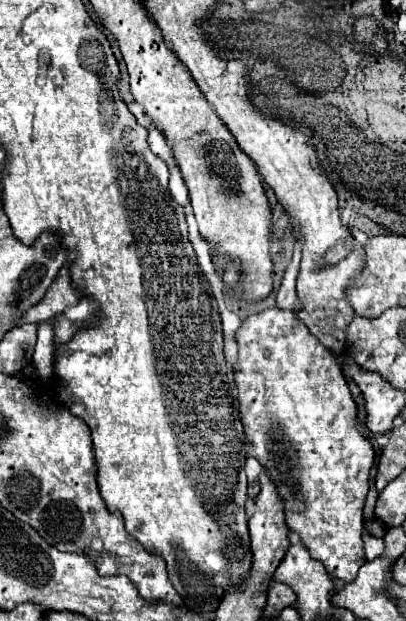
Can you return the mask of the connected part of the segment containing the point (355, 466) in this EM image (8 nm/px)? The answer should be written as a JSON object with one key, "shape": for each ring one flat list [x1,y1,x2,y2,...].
{"shape":[[275,307,275,309,265,309,261,313,249,315,241,323,241,327,235,331,233,339,237,343,237,361,233,365,233,373,235,373,235,387,237,387,241,421,243,421,243,427,245,427,247,441,251,443,249,455,253,455,261,463,261,467,271,475,271,479,275,481,277,493,281,495,281,499,285,503,287,527,301,537,301,541,307,547,307,551,311,553,311,557,321,561,329,575,351,583,355,579,359,567,365,563,365,549,363,549,363,539,361,539,361,533,363,533,363,503,365,503,365,497,367,497,367,491,369,491,367,479,369,479,369,469,373,465,373,447,355,429,355,401,353,401,351,391,349,391,349,387,345,383,345,377,343,377,339,365,335,363,331,351,327,347,323,347,315,335,309,333,305,323,301,323,295,317,293,311,283,311,283,309]]}

